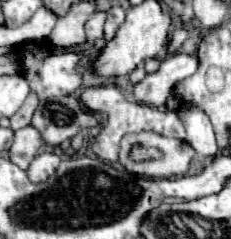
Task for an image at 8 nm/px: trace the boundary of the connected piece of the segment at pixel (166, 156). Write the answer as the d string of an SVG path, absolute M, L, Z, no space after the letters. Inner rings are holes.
M138 133L126 135L122 139L120 149L120 163L126 171L142 175L142 177L176 177L186 175L190 161L194 157L194 149L180 139L168 139L158 133ZM136 143L144 143L144 147L156 147L162 153L162 159L148 159L148 161L132 161L130 149Z

